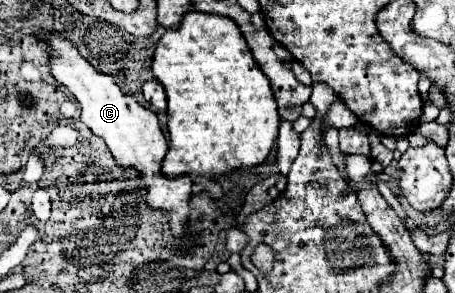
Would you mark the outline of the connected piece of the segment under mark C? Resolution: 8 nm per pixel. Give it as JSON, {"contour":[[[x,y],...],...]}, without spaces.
{"contour":[[[39,32],[39,38],[51,50],[49,62],[53,76],[77,98],[77,102],[81,104],[81,120],[91,128],[95,136],[105,140],[117,166],[135,168],[139,172],[139,178],[161,174],[159,168],[169,146],[159,128],[155,112],[137,104],[135,98],[123,94],[121,88],[113,82],[113,76],[99,74],[87,60],[83,60],[83,56],[69,40],[51,32]]]}

